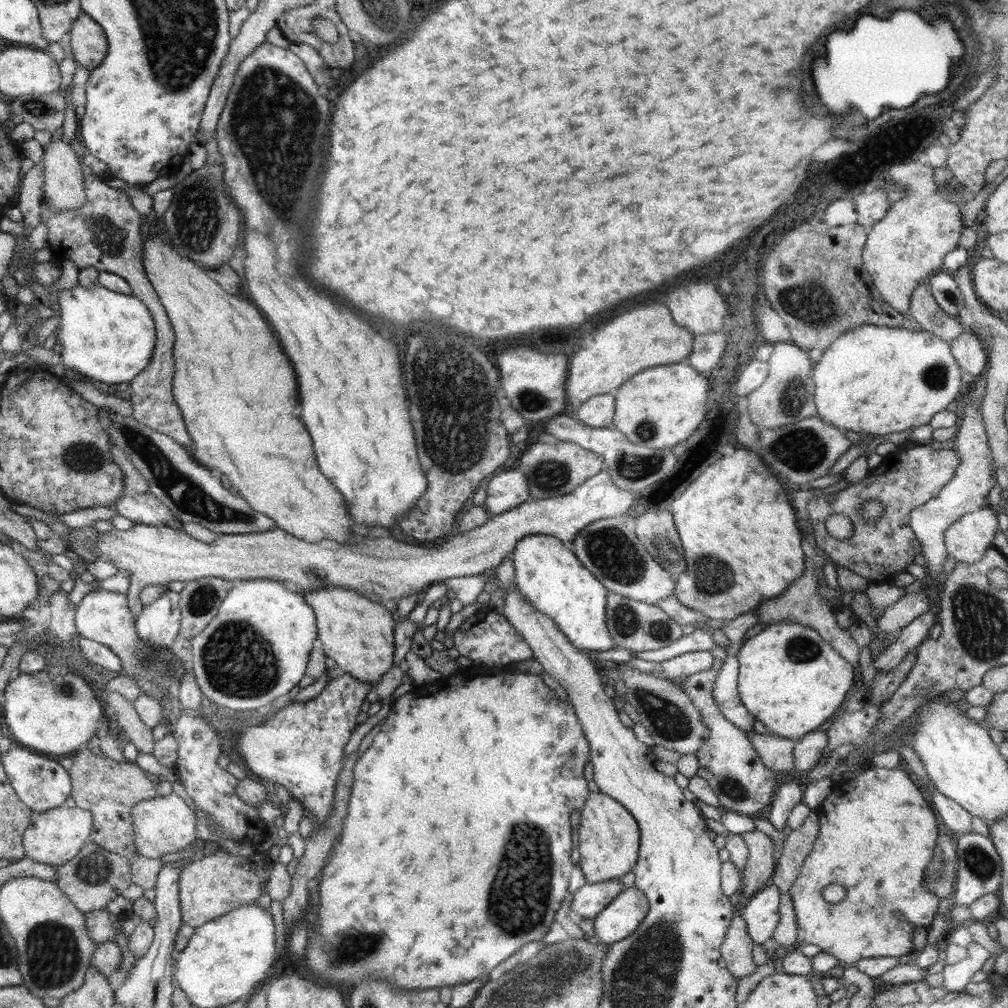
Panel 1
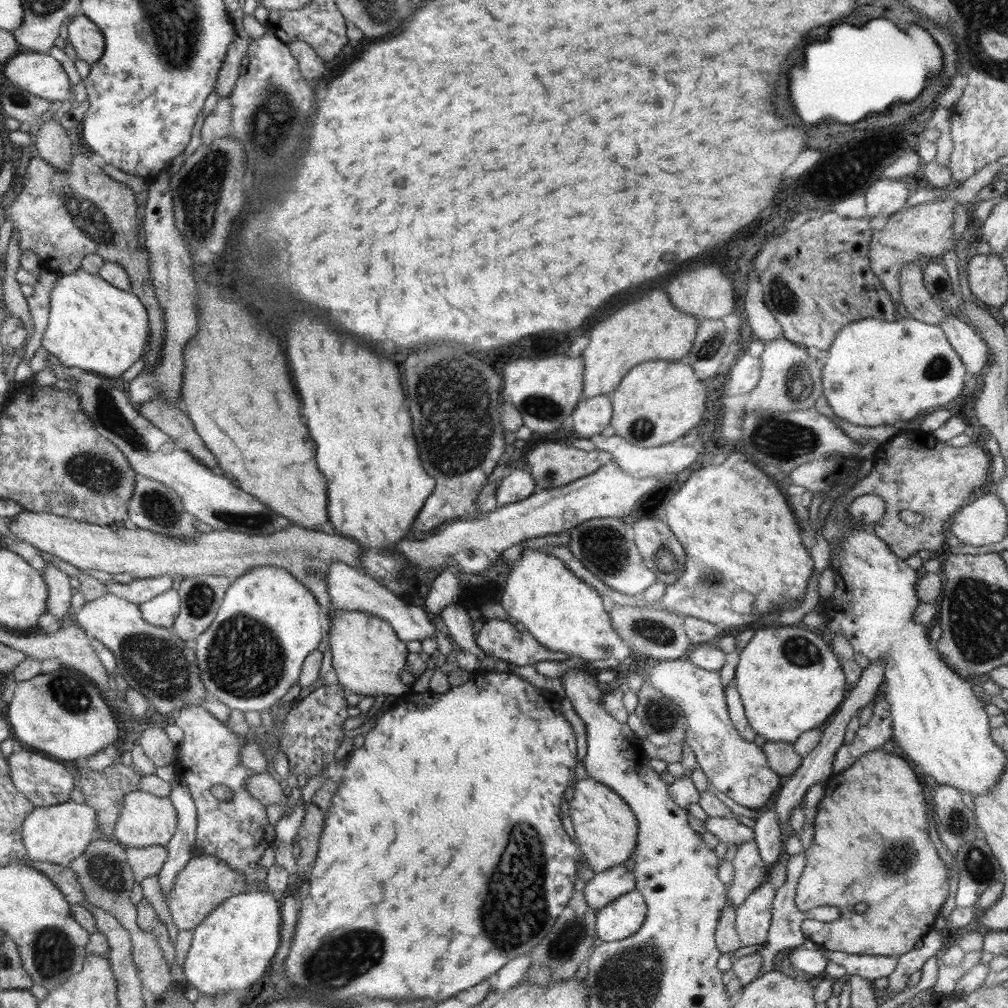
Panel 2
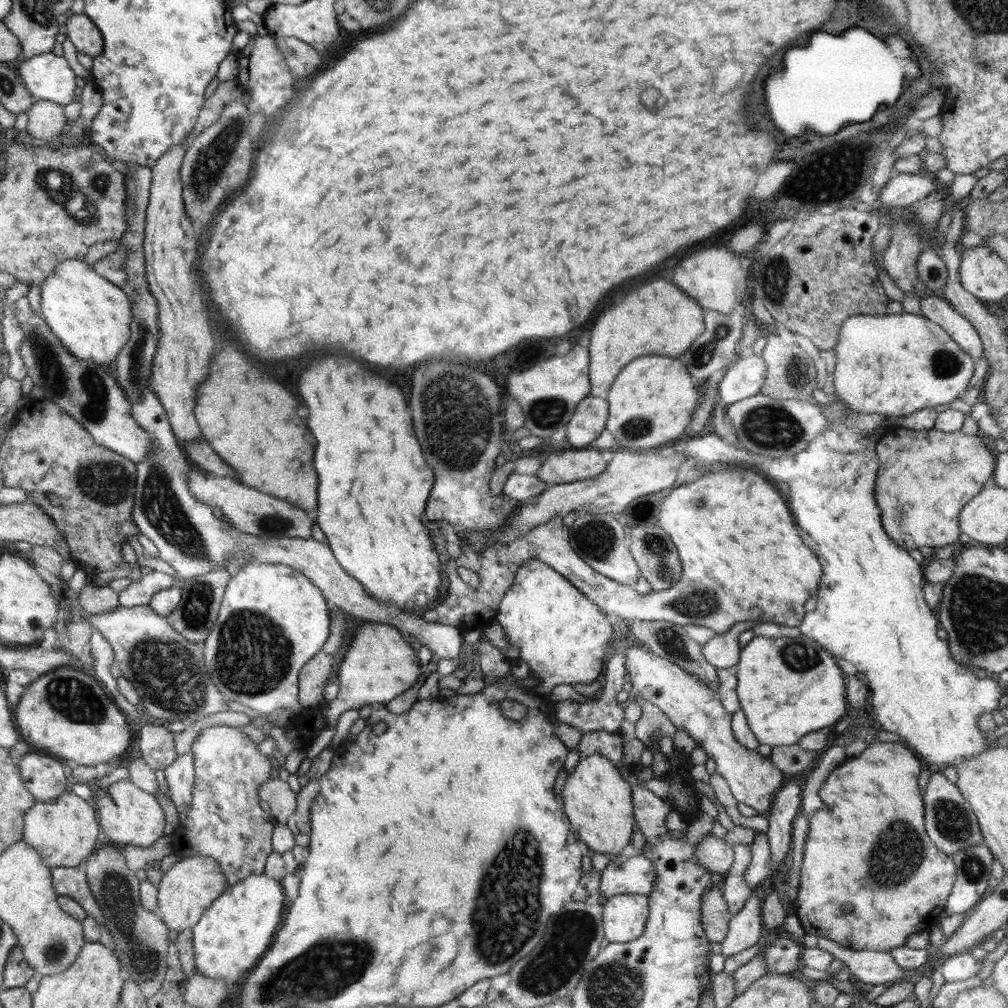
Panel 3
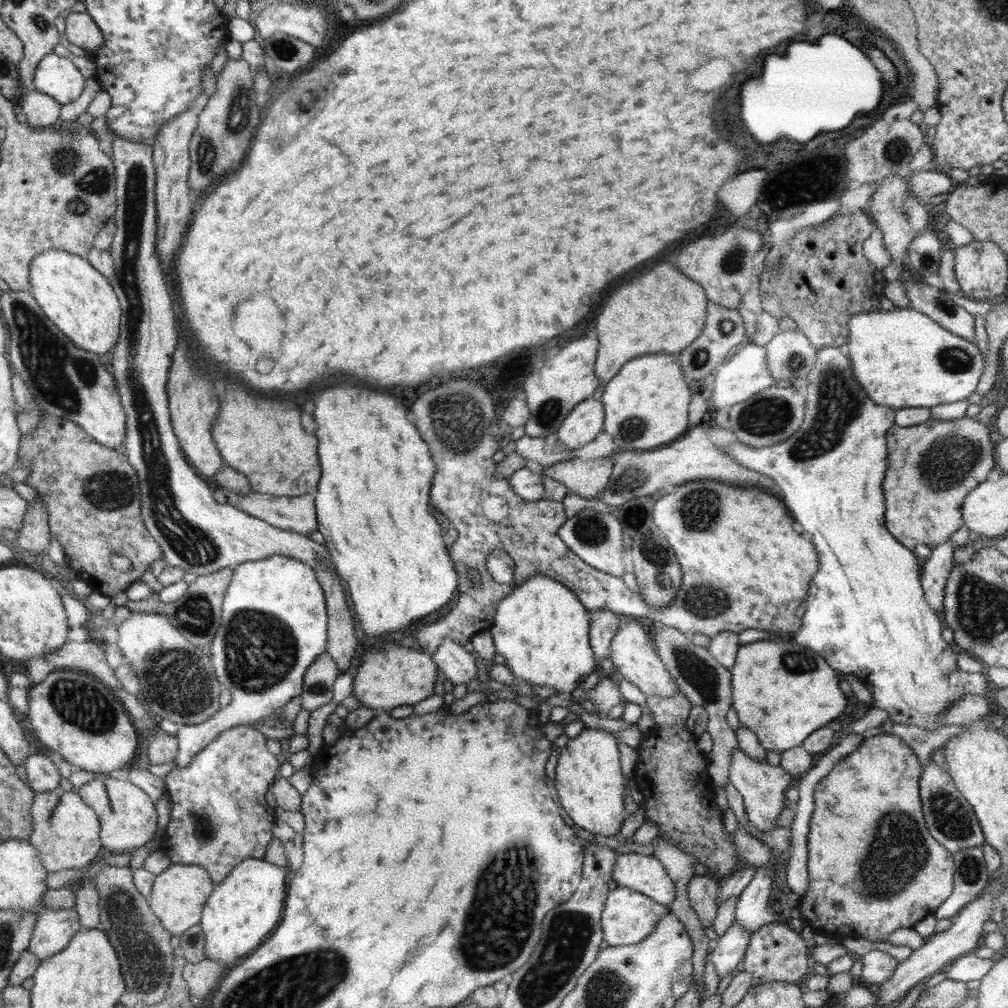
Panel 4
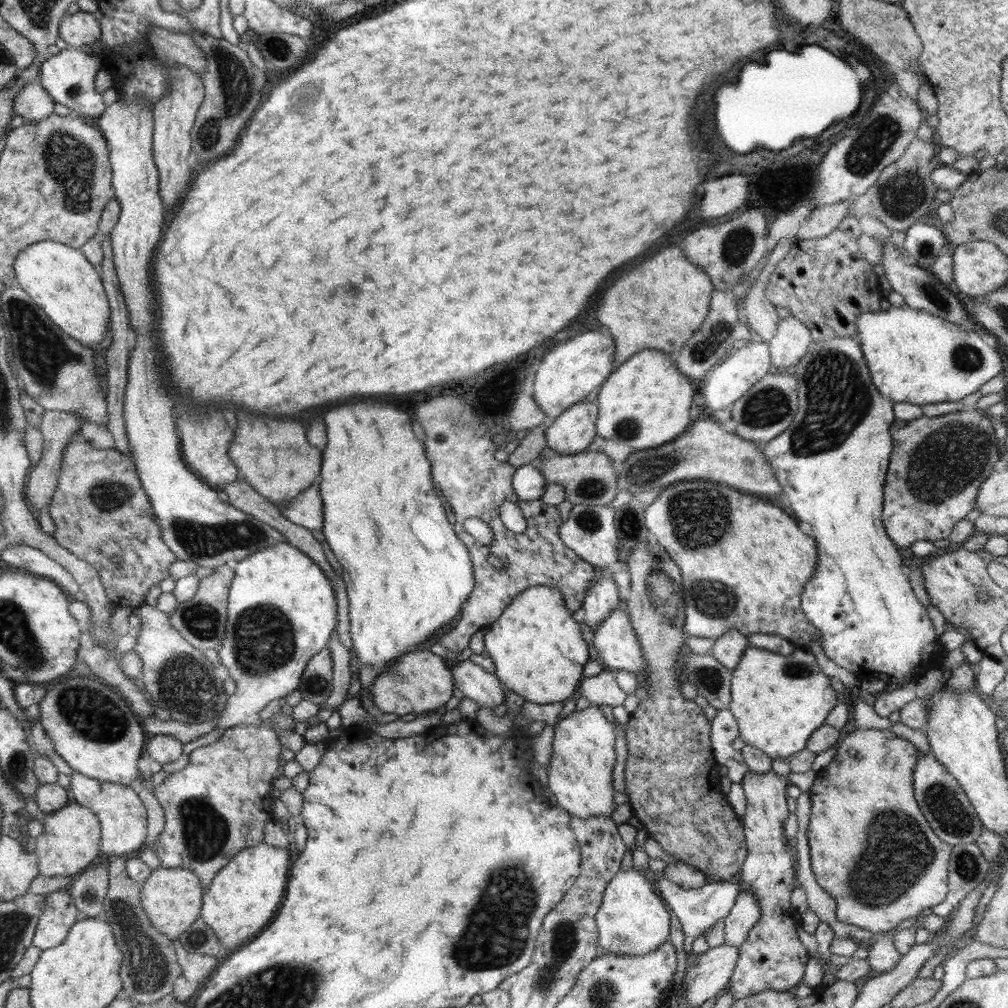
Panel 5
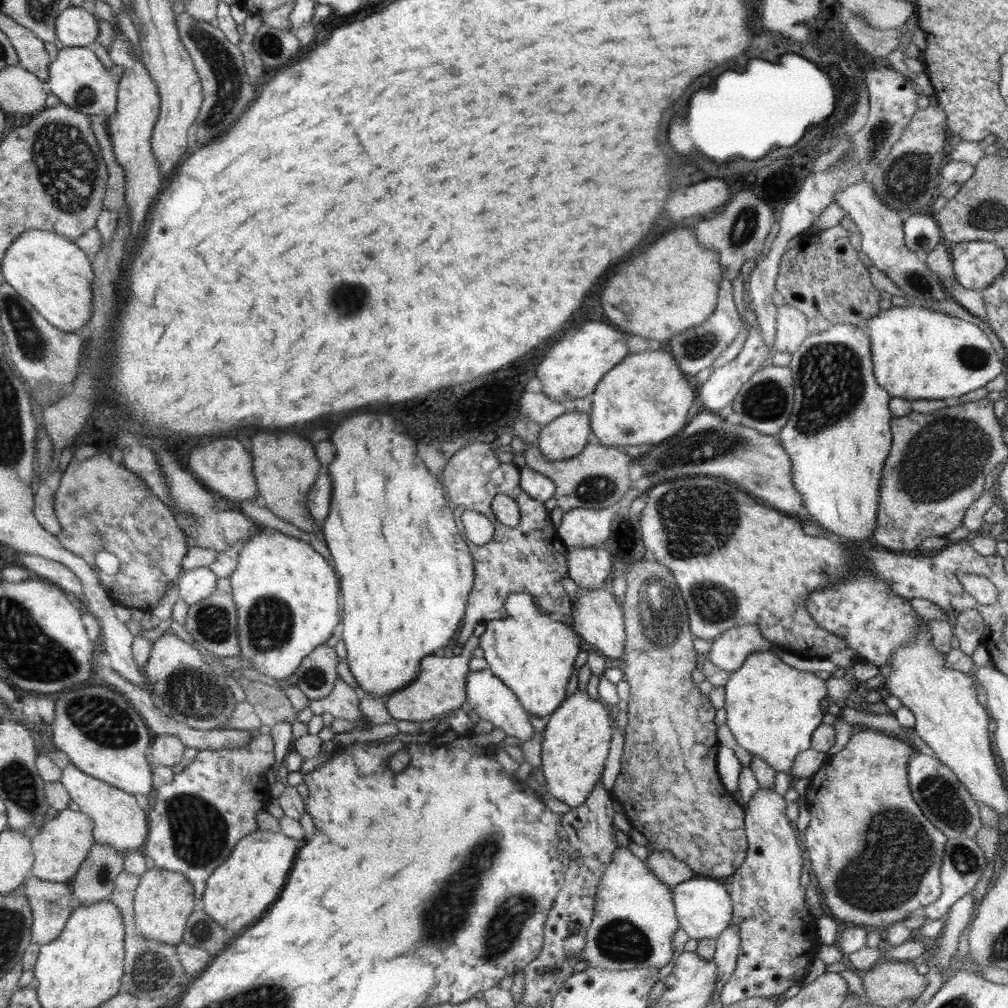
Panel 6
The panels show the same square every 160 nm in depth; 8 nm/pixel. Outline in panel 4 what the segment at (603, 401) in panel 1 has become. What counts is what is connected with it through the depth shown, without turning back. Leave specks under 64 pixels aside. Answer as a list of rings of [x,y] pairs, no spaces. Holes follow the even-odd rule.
[[[593,398],[583,400],[562,421],[556,432],[558,440],[570,450],[582,448],[603,430],[604,419],[605,412],[601,401]]]

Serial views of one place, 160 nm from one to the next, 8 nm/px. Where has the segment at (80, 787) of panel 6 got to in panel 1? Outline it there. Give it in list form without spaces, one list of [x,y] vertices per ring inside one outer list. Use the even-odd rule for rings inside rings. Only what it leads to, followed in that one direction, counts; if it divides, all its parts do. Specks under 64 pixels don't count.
[[[175,793],[156,796],[154,799],[139,801],[132,811],[134,842],[137,854],[159,861],[165,854],[172,854],[191,847],[196,840],[196,816],[186,802]]]

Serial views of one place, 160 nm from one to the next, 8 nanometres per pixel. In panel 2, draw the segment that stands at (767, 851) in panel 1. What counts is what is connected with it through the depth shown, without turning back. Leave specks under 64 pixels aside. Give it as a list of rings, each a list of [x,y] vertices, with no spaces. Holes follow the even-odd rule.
[[[754,839],[742,843],[732,862],[734,877],[726,886],[728,904],[737,907],[743,904],[746,897],[754,892],[769,875],[769,869],[762,862]]]

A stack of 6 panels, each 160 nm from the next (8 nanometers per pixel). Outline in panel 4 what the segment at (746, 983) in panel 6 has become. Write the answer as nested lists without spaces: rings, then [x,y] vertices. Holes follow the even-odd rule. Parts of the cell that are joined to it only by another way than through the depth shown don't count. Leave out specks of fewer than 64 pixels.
[[[735,750],[732,752],[729,767],[729,781],[744,798],[744,807],[748,824],[752,824],[759,830],[767,831],[777,828],[775,820],[780,813],[788,806],[786,790],[790,786],[792,775],[786,773],[780,766],[770,766],[756,762],[748,758],[744,752]],[[773,922],[751,933],[741,969],[751,974],[752,986],[782,981],[795,983],[810,972],[810,946],[788,924]]]

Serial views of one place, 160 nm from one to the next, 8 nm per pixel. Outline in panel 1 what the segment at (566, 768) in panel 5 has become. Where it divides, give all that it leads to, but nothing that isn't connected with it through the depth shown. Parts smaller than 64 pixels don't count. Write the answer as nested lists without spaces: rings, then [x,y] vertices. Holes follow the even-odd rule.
[[[589,792],[586,805],[582,806],[580,813],[579,865],[586,882],[594,884],[621,878],[632,871],[638,859],[640,843],[640,827],[636,819],[614,798],[602,792]]]

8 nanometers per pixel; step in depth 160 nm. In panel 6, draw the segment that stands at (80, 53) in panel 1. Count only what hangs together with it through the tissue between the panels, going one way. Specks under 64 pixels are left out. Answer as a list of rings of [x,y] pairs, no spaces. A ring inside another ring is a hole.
[[[70,6],[58,13],[55,33],[64,47],[90,48],[98,30],[98,18],[85,8]]]

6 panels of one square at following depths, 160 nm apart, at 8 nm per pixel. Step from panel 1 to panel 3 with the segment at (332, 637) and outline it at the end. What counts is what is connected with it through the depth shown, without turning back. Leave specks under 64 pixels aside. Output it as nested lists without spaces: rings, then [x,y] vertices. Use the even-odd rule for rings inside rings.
[[[361,623],[354,630],[354,638],[348,648],[344,659],[341,661],[338,669],[339,691],[338,696],[334,700],[326,703],[323,709],[323,717],[325,718],[324,729],[336,728],[338,726],[338,719],[343,712],[350,709],[359,709],[364,704],[371,704],[375,707],[385,706],[396,696],[406,692],[408,688],[418,680],[420,676],[420,665],[417,651],[410,647],[410,643],[402,638],[400,631],[396,627],[382,623]]]

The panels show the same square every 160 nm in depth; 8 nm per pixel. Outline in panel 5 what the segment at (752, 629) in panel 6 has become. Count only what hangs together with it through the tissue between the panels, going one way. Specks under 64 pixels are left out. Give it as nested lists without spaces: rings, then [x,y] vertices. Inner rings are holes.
[[[730,629],[714,639],[711,655],[726,668],[734,670],[748,647],[747,635],[742,634],[739,630]]]

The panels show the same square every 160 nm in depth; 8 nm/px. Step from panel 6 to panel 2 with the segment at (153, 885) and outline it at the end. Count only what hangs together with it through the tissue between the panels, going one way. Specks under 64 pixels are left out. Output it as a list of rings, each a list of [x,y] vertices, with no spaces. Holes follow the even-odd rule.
[[[206,853],[194,854],[192,859],[178,872],[174,886],[166,899],[173,923],[182,930],[194,930],[223,900],[240,892],[245,892],[250,886],[245,876],[234,872],[228,864],[215,856]]]

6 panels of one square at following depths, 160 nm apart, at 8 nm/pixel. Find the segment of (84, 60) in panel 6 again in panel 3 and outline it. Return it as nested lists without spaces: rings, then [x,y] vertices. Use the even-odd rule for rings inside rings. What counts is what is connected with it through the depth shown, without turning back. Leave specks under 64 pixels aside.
[[[44,53],[20,59],[15,65],[34,99],[49,100],[62,106],[78,99],[76,75],[63,56]]]

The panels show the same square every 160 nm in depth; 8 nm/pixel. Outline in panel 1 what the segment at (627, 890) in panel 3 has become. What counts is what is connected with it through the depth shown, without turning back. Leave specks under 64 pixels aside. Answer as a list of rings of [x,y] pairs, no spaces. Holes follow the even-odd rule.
[[[621,879],[603,880],[594,884],[586,883],[574,892],[571,909],[577,912],[582,918],[595,918],[595,916],[606,908],[608,903],[622,892]]]

